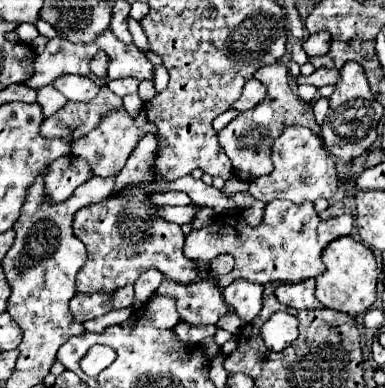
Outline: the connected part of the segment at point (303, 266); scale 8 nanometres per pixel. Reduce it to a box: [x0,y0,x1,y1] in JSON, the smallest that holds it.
[185,202,353,288]

